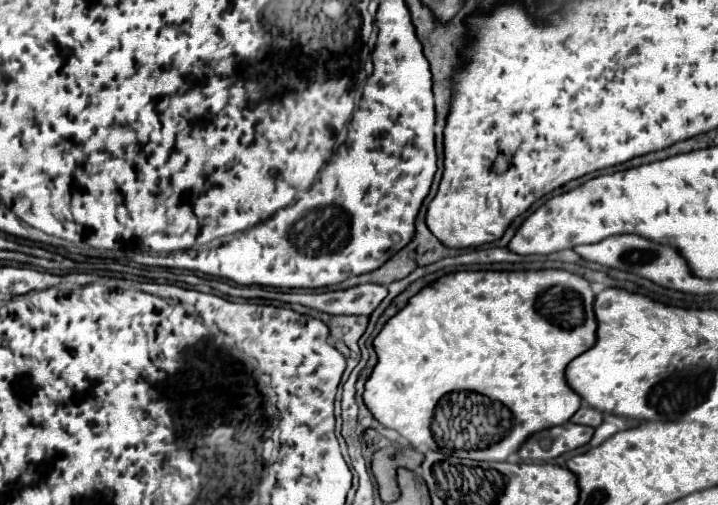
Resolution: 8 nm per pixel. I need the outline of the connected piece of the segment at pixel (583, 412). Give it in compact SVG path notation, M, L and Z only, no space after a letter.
M580 407L580 409L572 415L572 419L570 419L570 421L580 423L580 425L598 427L598 425L602 423L602 413L600 413L600 411L596 411L596 409L592 409L592 407Z

